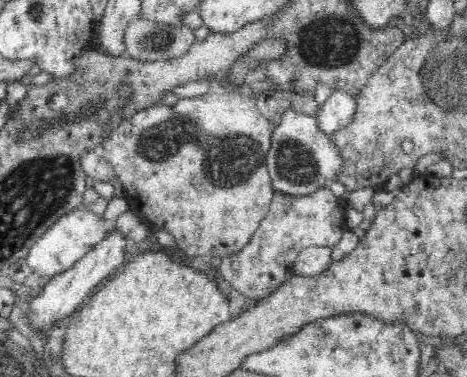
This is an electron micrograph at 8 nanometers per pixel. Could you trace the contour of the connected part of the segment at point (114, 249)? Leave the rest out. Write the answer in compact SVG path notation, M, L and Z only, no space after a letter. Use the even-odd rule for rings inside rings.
M112 229L109 237L94 246L93 250L86 256L82 257L76 264L73 264L68 270L53 276L44 288L41 289L34 300L30 300L28 310L28 322L32 322L32 328L36 328L40 334L50 332L54 322L71 315L90 294L94 292L94 287L100 284L106 276L115 272L117 266L124 262L124 255L128 247L122 234Z

